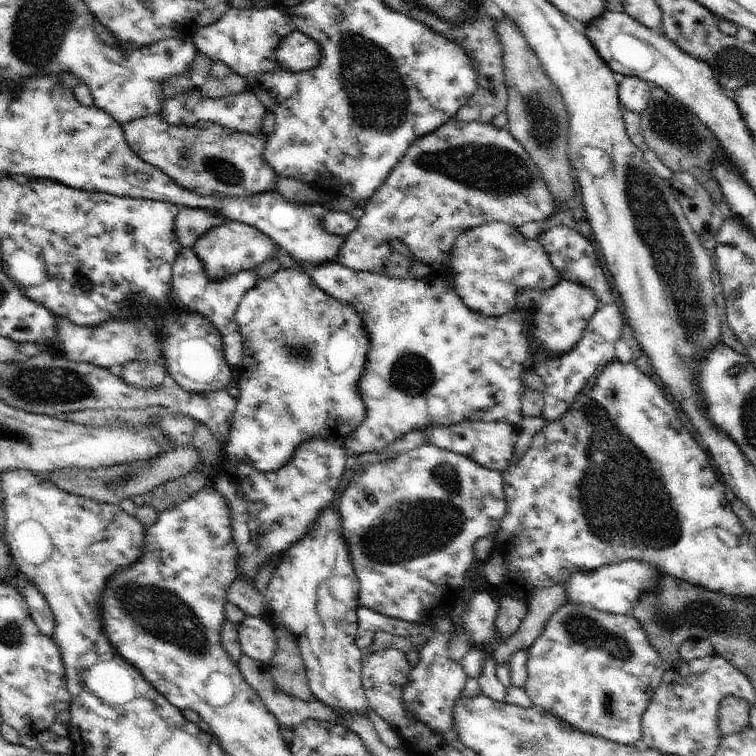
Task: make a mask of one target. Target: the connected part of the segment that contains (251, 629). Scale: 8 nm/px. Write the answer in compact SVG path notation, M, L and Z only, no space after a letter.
M246 615L237 632L241 654L246 654L263 665L270 663L271 658L276 654L278 641L270 624L264 622L263 618Z

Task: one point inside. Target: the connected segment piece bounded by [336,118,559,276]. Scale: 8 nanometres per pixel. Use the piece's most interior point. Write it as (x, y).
(463, 175)

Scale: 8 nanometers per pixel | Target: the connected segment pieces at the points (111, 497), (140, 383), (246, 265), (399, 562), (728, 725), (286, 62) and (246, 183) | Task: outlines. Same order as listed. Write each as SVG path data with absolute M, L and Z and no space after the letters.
M190 445L182 449L173 448L168 450L160 456L156 456L154 460L138 460L128 462L128 464L124 462L124 464L100 466L100 468L94 468L94 470L90 470L90 468L88 470L86 468L66 468L48 472L45 477L50 482L54 482L54 486L57 486L58 490L62 489L68 494L119 506L122 500L153 491L165 482L186 476L188 472L196 469L200 462L198 450L194 450L194 447Z
M128 362L121 368L120 377L128 386L137 386L140 390L158 388L166 376L167 369L160 362Z
M238 221L224 222L222 226L208 230L191 247L198 254L198 258L202 258L206 276L210 280L214 280L214 278L228 278L230 274L238 274L242 270L258 268L266 260L278 260L281 268L300 267L292 256L282 254L280 247L271 238L268 238L266 234L260 232L258 228Z
M422 445L411 451L400 453L400 456L396 456L396 458L376 462L376 464L368 464L368 466L362 466L362 468L358 466L357 469L354 469L354 475L337 501L336 508L340 512L340 516L342 516L342 534L344 534L346 542L348 542L352 566L354 566L354 572L356 572L360 584L359 604L378 614L414 622L419 625L436 625L438 618L453 615L456 605L459 603L458 596L460 596L460 592L464 588L466 572L475 562L474 544L480 538L486 538L486 536L494 537L496 532L498 532L502 518L506 516L507 504L503 485L503 472L484 468L474 462L472 458L468 458L468 456L442 450L442 448L434 445Z
M726 696L720 702L718 710L718 728L723 736L742 732L744 726L748 726L750 720L750 702L736 698L736 696Z
M292 32L278 43L274 50L278 66L284 70L302 72L318 66L320 46L302 32Z
M159 114L136 118L123 125L125 141L143 161L162 170L182 190L202 196L243 197L276 190L276 173L262 158L267 135L254 136L200 121L190 126L176 126L162 120Z

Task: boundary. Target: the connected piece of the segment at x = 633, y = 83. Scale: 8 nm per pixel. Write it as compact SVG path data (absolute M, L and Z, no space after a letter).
M627 76L619 84L618 98L621 106L630 112L641 114L650 104L656 85L638 76Z

